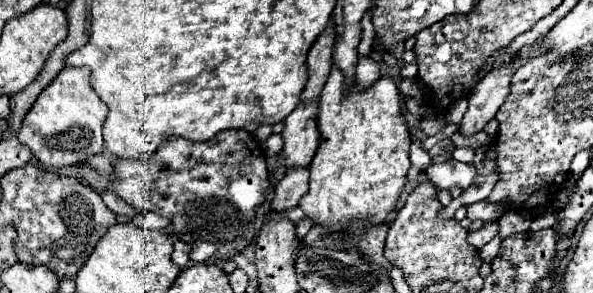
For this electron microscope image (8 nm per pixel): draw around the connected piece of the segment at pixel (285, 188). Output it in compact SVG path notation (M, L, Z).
M287 171L275 187L271 211L285 211L299 205L299 199L307 193L307 171Z

